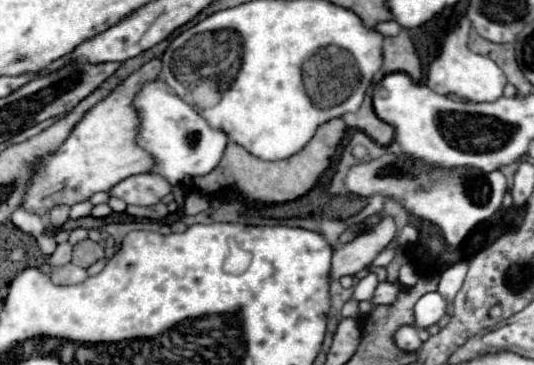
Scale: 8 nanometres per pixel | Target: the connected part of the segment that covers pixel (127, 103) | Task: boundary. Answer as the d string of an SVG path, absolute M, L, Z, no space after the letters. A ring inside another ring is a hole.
M150 60L138 72L128 76L106 100L84 114L84 118L74 126L72 134L58 148L58 152L40 162L40 168L34 174L22 202L24 210L44 216L58 204L74 206L88 200L94 192L110 192L112 186L128 176L152 170L156 160L152 160L152 156L148 156L148 152L136 144L136 128L140 128L140 116L136 116L132 100L146 82L158 80L160 68L162 60Z

